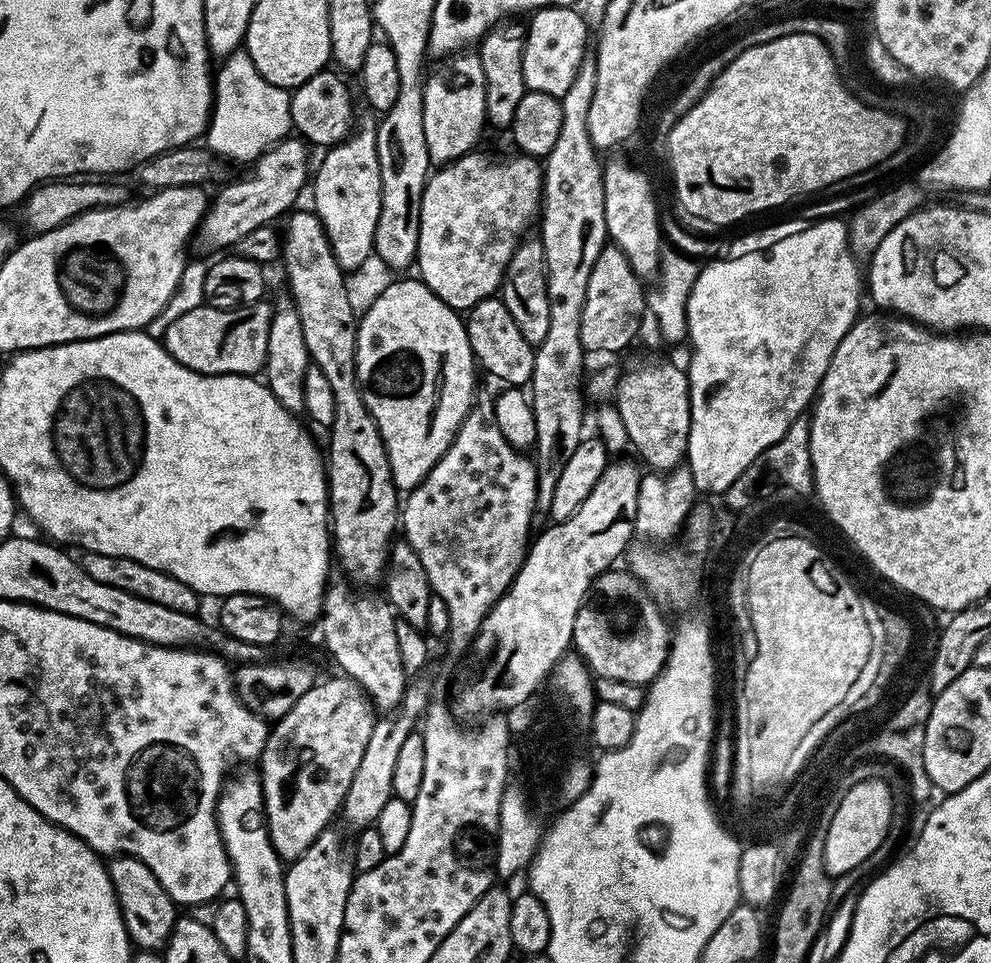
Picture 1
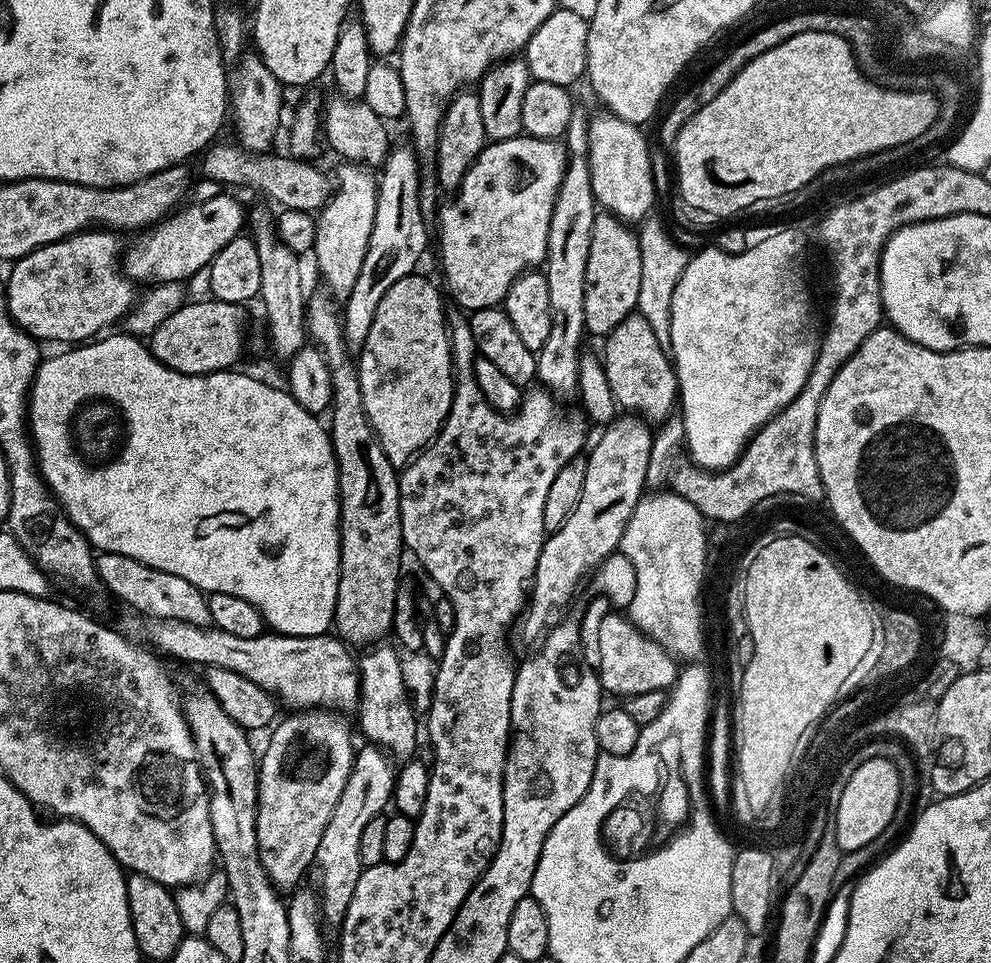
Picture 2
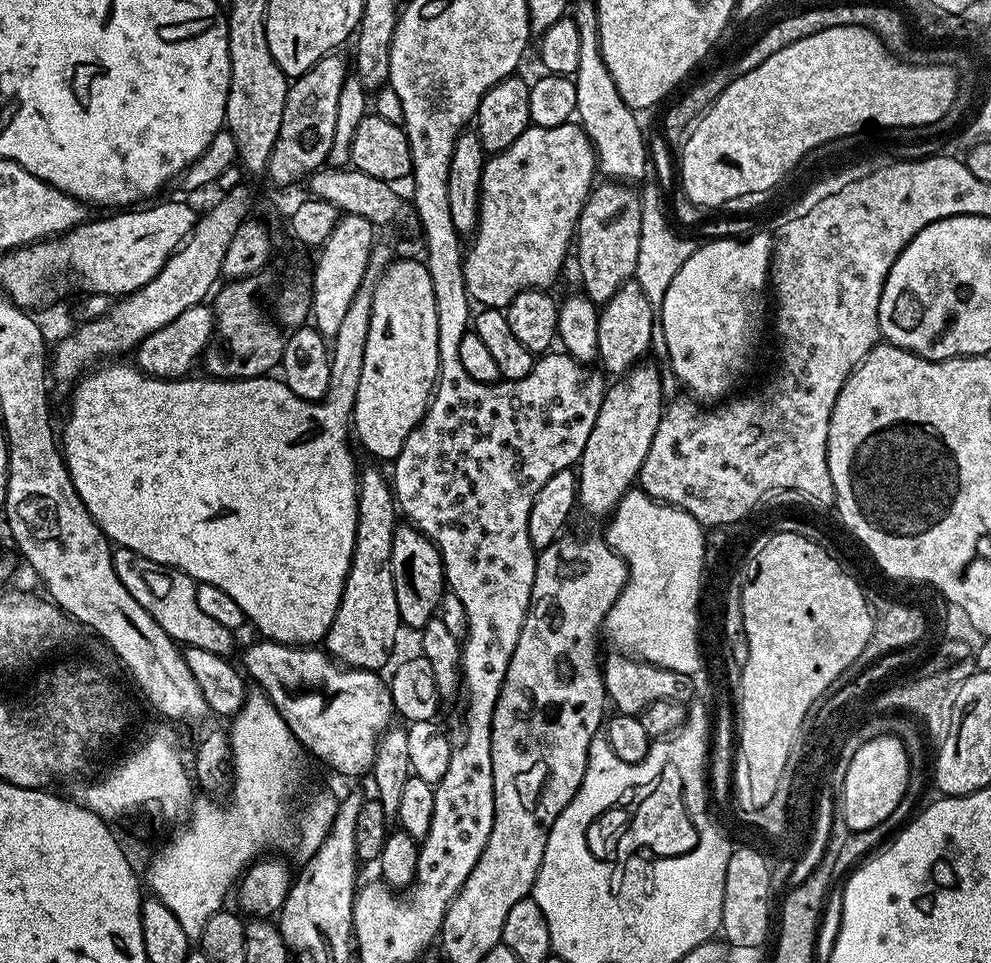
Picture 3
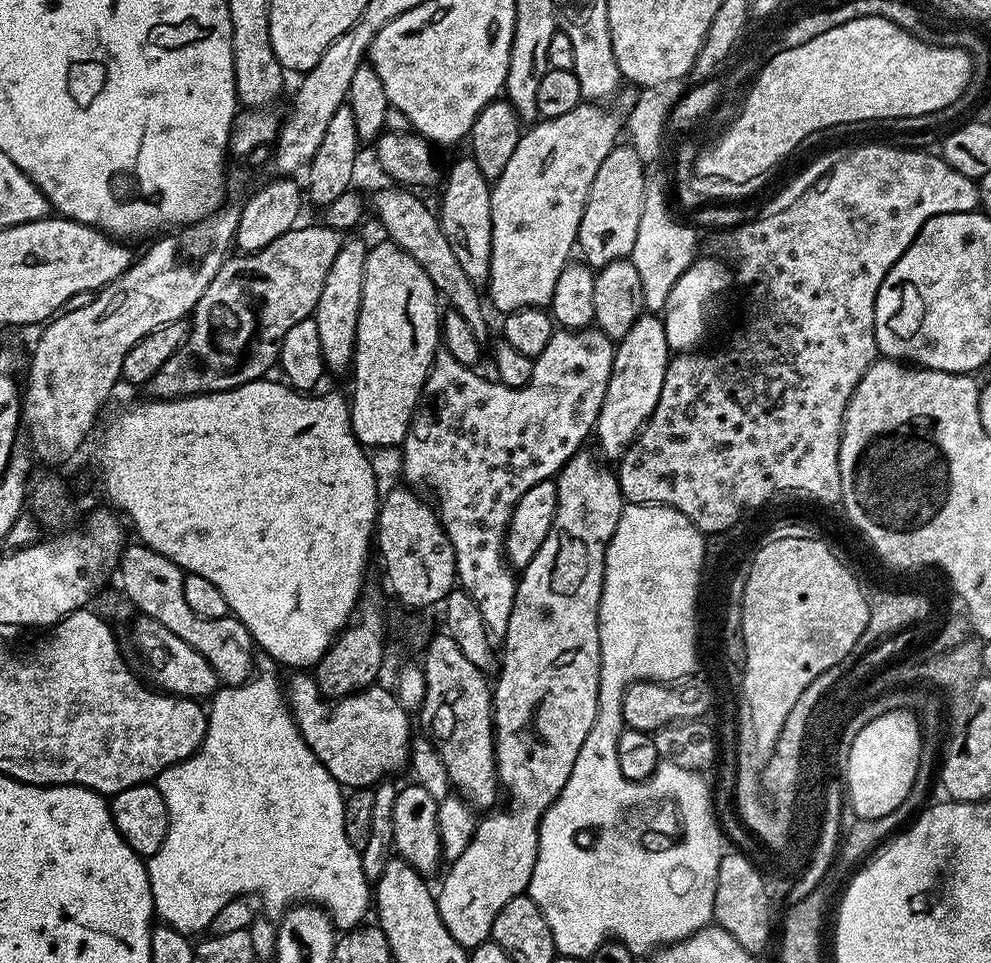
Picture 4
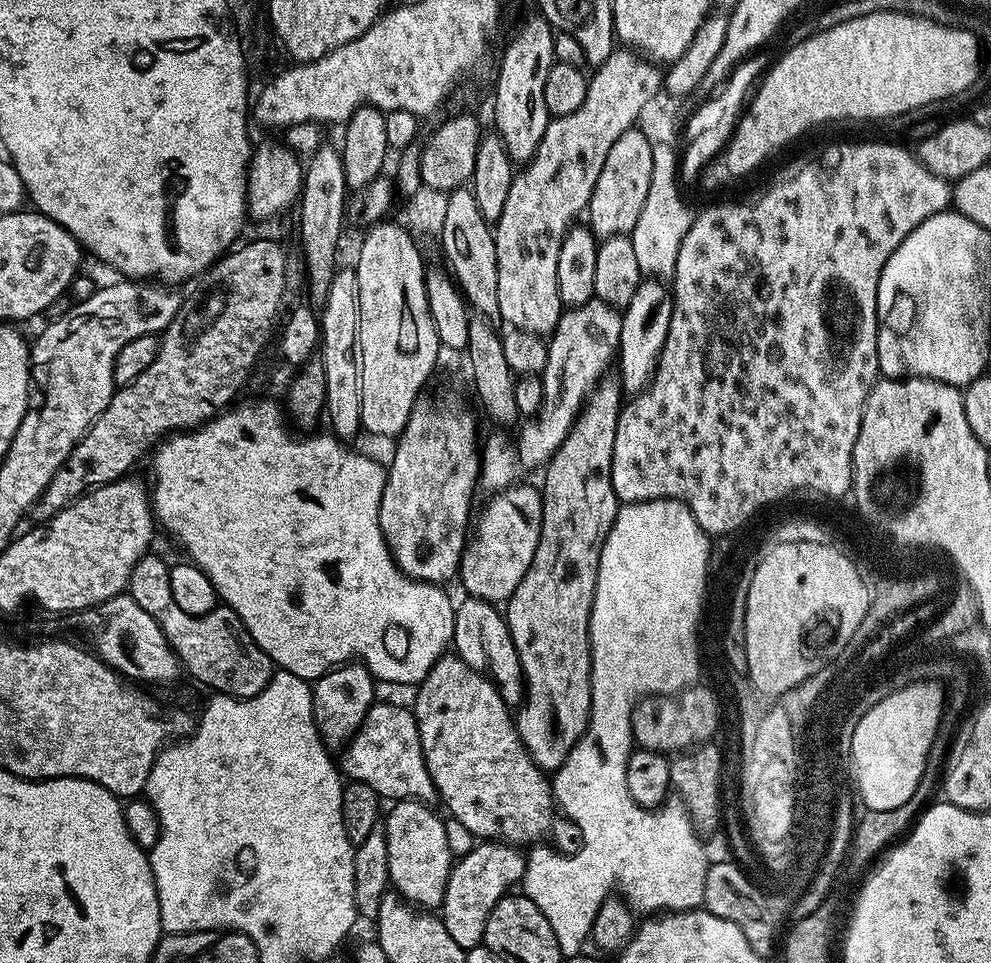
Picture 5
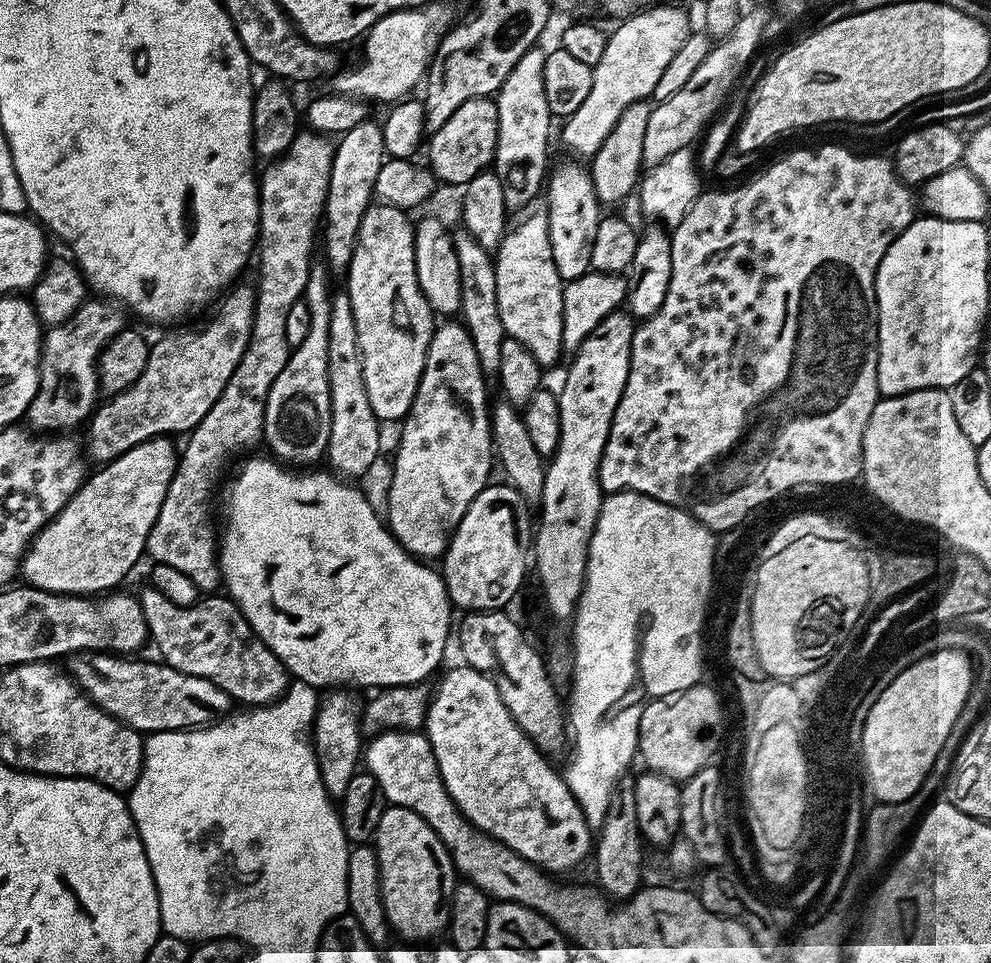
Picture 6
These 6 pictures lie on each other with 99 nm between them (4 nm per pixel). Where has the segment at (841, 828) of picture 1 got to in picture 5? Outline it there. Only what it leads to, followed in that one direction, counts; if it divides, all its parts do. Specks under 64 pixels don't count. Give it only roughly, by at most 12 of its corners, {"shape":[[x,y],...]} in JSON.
{"shape":[[931,680],[855,727],[851,775],[867,811],[922,787],[943,713]]}

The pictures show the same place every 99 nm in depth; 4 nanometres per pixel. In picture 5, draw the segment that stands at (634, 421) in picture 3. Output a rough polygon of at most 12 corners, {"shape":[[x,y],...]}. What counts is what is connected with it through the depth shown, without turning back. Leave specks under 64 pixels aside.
{"shape":[[641,279],[622,310],[618,379],[644,391],[670,330],[667,283]]}

